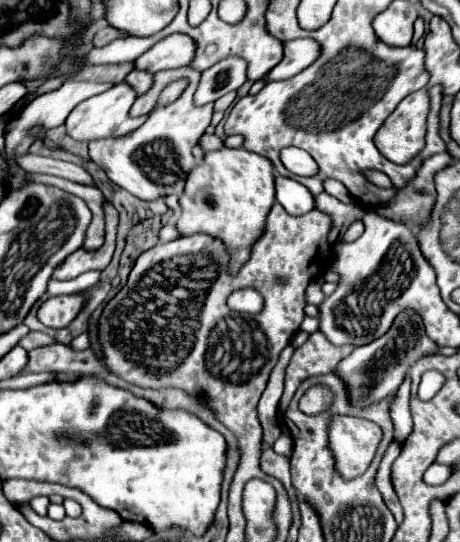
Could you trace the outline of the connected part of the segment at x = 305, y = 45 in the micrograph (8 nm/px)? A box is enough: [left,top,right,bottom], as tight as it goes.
[267,38,321,80]

